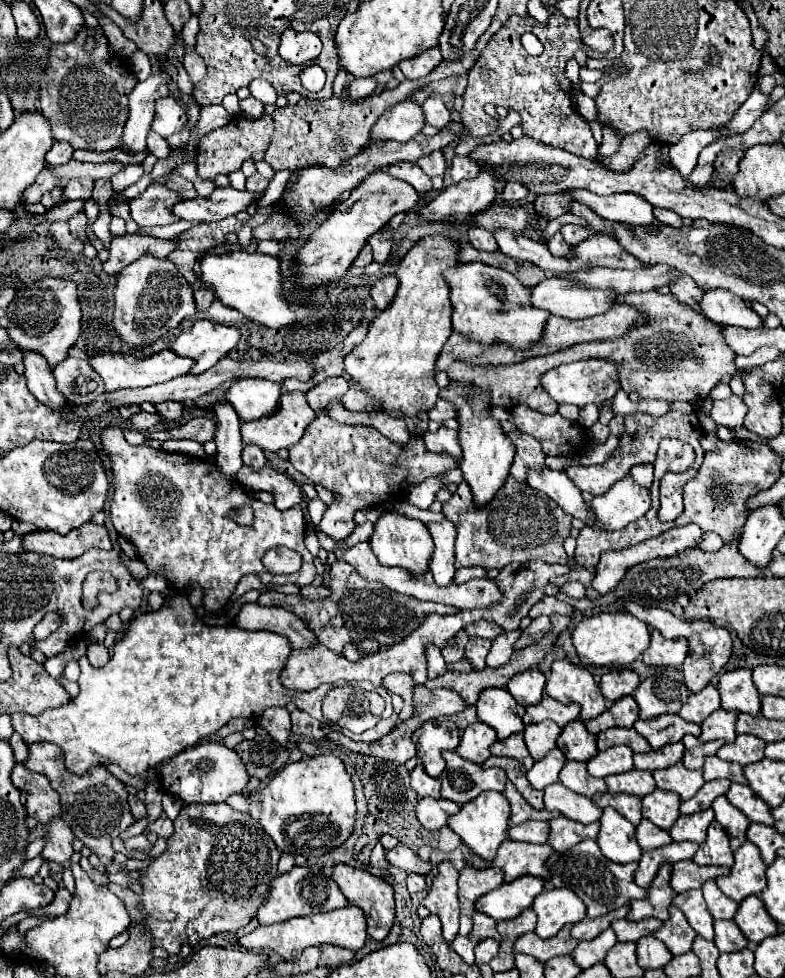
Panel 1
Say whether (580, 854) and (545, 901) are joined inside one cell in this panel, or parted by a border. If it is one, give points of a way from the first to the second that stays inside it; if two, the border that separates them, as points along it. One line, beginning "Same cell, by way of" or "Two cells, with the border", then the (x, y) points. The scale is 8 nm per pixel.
Two cells, with the border (549, 886), (552, 888), (571, 889), (586, 905), (586, 917)

